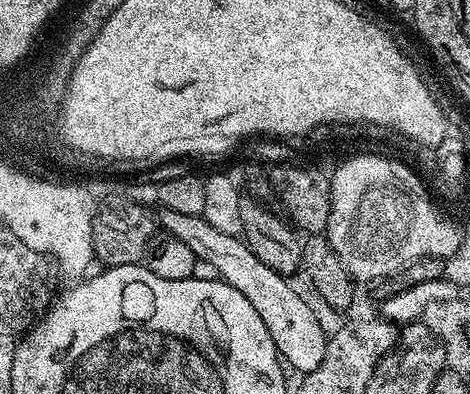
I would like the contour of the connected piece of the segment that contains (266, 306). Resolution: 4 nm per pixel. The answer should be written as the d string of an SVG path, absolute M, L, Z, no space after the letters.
M160 209L159 227L165 234L171 234L182 243L186 243L198 260L214 263L219 280L232 285L234 291L242 291L254 311L262 315L262 323L266 323L266 331L274 339L276 350L280 352L283 364L289 370L297 369L300 375L314 371L318 363L322 363L322 355L326 353L329 334L324 333L324 325L320 317L308 306L308 301L291 285L289 278L283 273L274 271L274 267L266 267L258 255L240 237L225 235L210 227L202 215L181 215L178 211Z

